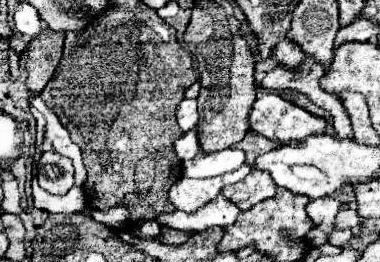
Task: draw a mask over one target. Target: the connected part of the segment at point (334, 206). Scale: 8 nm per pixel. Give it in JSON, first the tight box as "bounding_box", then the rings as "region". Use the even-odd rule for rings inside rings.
{"bounding_box":[308,199,356,235],"region":[[[318,199],[314,203],[308,205],[308,215],[312,217],[314,225],[318,229],[322,229],[322,233],[330,235],[332,231],[336,231],[336,215],[342,209],[342,205],[348,205],[350,209],[356,209],[356,201],[354,203],[342,203],[338,199]]]}

